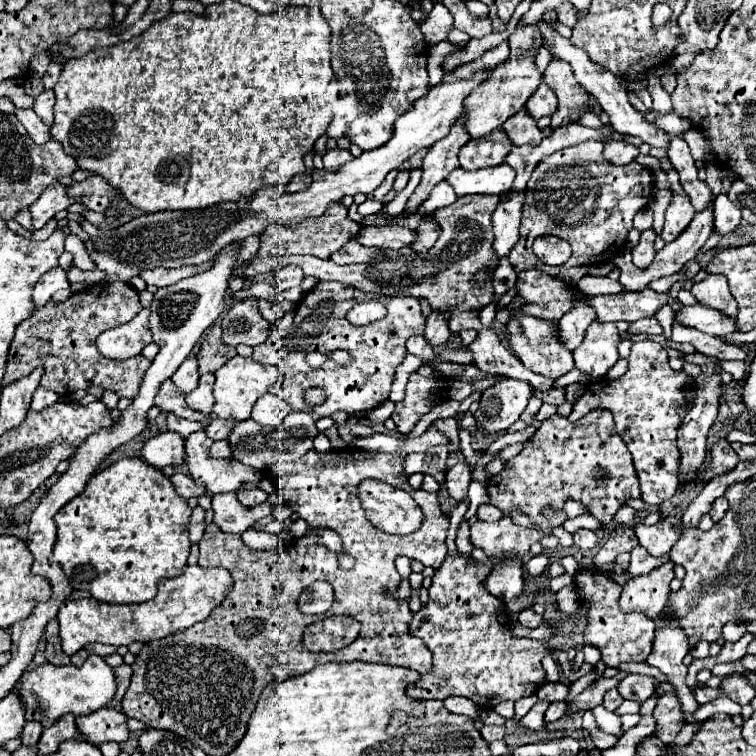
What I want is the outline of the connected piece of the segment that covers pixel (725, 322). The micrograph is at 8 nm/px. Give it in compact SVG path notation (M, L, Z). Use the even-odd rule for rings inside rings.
M694 304L694 306L682 306L676 316L674 316L676 324L688 326L688 328L696 328L700 332L712 334L712 336L720 336L720 334L728 334L728 332L736 332L736 320L732 318L724 318L724 314L720 314L718 310Z

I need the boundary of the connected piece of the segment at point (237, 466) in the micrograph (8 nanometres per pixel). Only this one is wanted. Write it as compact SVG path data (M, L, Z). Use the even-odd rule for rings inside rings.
M204 430L192 432L186 438L186 464L196 482L204 484L208 492L238 492L246 482L258 482L262 474L256 468L244 466L236 460L214 460L208 458L212 440Z

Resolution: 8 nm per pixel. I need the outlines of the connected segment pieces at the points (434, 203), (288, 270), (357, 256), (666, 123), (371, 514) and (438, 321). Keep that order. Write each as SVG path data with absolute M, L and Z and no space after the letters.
M442 182L442 184L436 184L434 190L432 190L430 196L428 196L428 204L430 204L432 208L444 208L444 206L450 206L450 204L454 204L454 202L456 202L454 190L452 190L450 186L446 186L444 182Z
M282 266L274 272L274 276L276 276L276 282L278 282L280 290L300 286L302 280L304 280L304 272L298 266Z
M350 240L336 254L332 254L330 260L334 260L338 265L366 263L372 260L372 256L376 256L376 252L380 252L380 250L378 248L364 248L356 240Z
M674 112L656 115L655 121L657 121L659 128L662 128L671 136L679 135L680 133L694 128L694 125L689 120L681 118Z
M366 478L358 486L358 498L368 520L382 532L406 536L422 526L424 514L420 506L402 488Z
M432 312L426 320L426 330L424 330L424 338L426 342L436 348L440 344L446 344L450 340L450 330L448 330L448 314L436 314Z

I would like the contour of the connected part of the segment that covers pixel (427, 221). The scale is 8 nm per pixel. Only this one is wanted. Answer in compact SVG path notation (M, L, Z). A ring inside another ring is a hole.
M428 216L428 218L424 218L422 224L416 228L416 234L418 234L418 238L410 244L412 250L416 250L416 252L426 252L426 250L430 250L430 248L434 246L434 242L438 240L438 236L440 236L440 226L438 226L438 222L436 222L432 216Z

